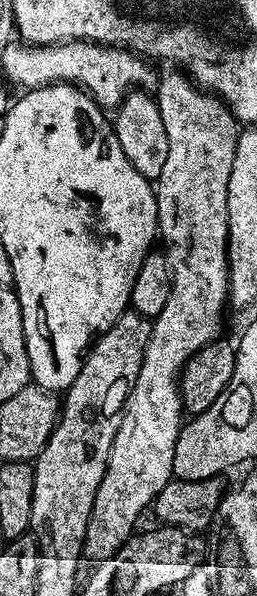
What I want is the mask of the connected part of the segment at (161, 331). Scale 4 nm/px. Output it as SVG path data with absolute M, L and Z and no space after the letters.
M166 70L158 84L156 99L160 106L160 118L164 118L164 131L168 133L168 162L164 162L164 170L160 170L156 195L158 231L161 243L162 240L166 243L164 255L170 266L170 293L168 302L164 302L164 310L160 310L160 314L153 317L140 374L136 374L136 382L122 407L120 426L112 442L108 466L96 490L96 502L92 506L84 549L85 555L89 559L91 556L91 561L94 562L111 556L128 537L134 535L139 527L138 519L141 518L142 511L145 508L147 511L160 494L160 490L164 490L164 486L168 486L168 482L175 479L176 442L184 423L180 391L182 367L188 362L188 358L192 358L192 354L196 354L196 350L211 343L219 335L222 311L227 311L228 308L228 174L232 174L232 158L236 155L239 121L235 120L229 108L214 93L199 88L193 80L178 70Z

